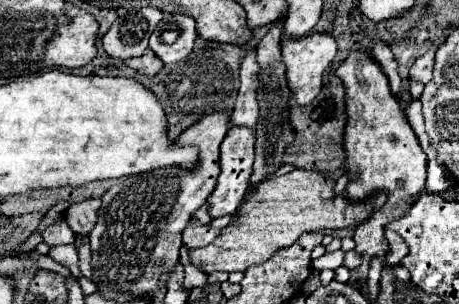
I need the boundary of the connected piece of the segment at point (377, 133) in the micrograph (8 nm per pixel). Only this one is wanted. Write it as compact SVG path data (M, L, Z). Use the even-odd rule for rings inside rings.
M350 53L336 73L346 89L348 129L344 135L344 149L346 171L352 177L346 187L348 197L354 201L364 201L364 197L370 197L376 189L388 189L388 201L384 209L374 213L354 233L356 251L362 255L362 265L356 269L360 273L362 287L366 283L368 263L374 257L384 257L388 253L384 225L390 219L394 221L400 213L406 213L408 205L412 205L412 201L416 201L420 191L426 187L426 153L422 151L408 119L404 117L400 103L390 93L388 77L382 73L378 63L374 63L364 53Z

